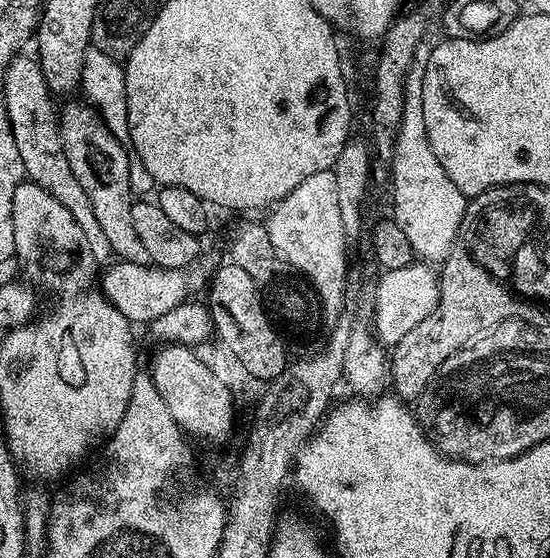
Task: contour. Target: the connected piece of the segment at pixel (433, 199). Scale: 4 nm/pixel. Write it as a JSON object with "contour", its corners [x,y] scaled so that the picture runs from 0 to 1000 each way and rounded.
{"contour":[[[760,84],[738,133],[733,204],[724,235],[716,238],[716,269],[707,289],[709,308],[716,314],[713,391],[727,412],[735,412],[742,434],[749,434],[755,461],[775,470],[802,470],[815,462],[822,448],[836,398],[847,382],[851,353],[835,341],[829,326],[815,319],[815,312],[807,312],[807,297],[793,290],[793,276],[785,276],[785,262],[778,262],[778,233],[771,233],[767,149],[780,102],[780,84]]]}

